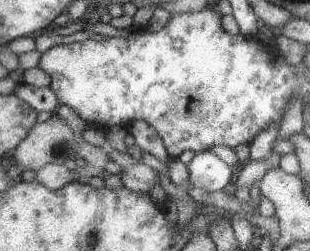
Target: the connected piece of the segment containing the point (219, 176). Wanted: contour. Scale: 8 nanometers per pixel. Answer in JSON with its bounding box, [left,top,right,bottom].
[187,148,233,192]

